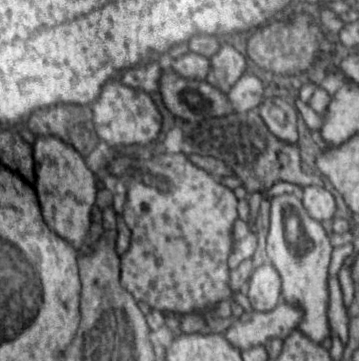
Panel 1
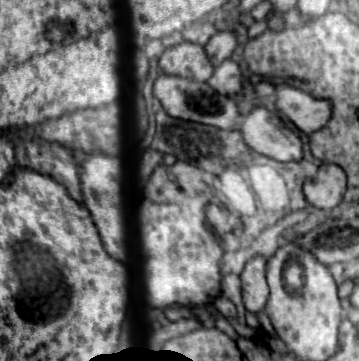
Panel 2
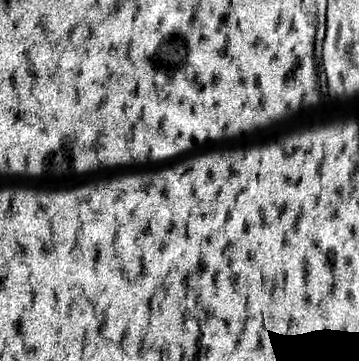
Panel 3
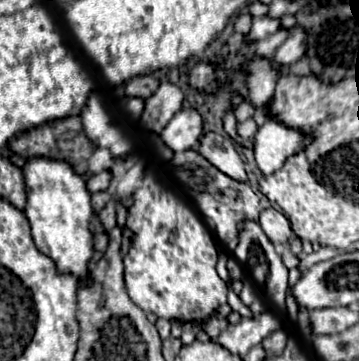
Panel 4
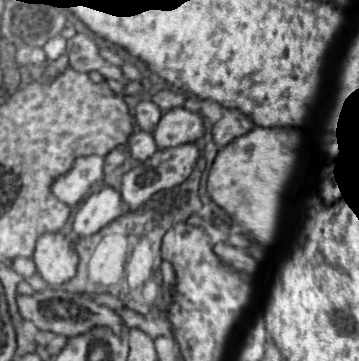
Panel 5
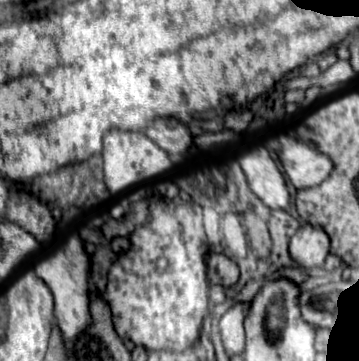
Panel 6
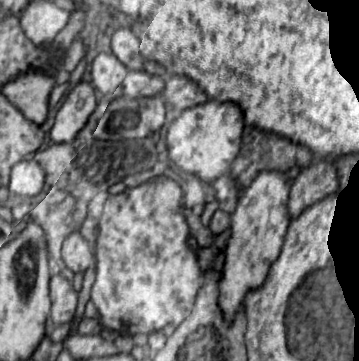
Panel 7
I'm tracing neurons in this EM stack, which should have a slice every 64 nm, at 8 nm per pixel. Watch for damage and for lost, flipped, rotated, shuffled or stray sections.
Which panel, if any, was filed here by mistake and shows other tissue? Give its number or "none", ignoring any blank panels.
3

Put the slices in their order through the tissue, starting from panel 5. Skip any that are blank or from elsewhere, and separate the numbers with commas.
5, 2, 6, 7, 4, 1

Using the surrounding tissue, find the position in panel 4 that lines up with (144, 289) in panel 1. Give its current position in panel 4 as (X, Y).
(146, 293)

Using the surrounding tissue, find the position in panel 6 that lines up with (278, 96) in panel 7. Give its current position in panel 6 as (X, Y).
(72, 118)

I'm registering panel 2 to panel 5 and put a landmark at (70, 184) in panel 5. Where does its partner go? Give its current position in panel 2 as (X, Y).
(305, 115)

